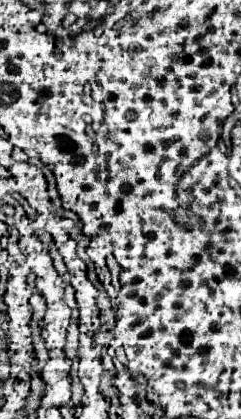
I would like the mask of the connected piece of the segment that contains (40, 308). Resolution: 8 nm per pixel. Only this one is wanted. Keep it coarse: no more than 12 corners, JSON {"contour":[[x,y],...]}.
{"contour":[[33,294],[29,301],[34,312],[31,322],[39,322],[47,310],[45,298]]}

